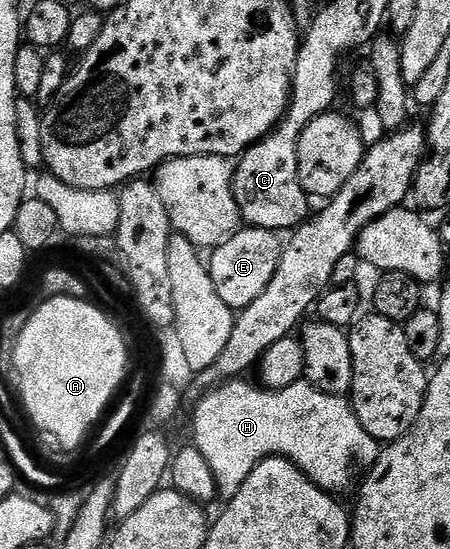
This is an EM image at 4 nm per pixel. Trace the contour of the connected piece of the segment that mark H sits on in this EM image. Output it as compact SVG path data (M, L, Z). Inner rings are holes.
M231 381L206 392L197 400L194 411L193 446L204 453L204 461L213 469L218 482L218 495L223 500L236 497L240 485L260 465L260 461L271 457L289 459L305 473L320 489L331 493L342 493L350 487L354 479L354 466L357 463L372 465L378 459L380 444L368 433L364 433L364 425L356 417L354 407L349 398L340 395L329 395L303 381L288 389L267 391L261 385L253 387L246 381Z

